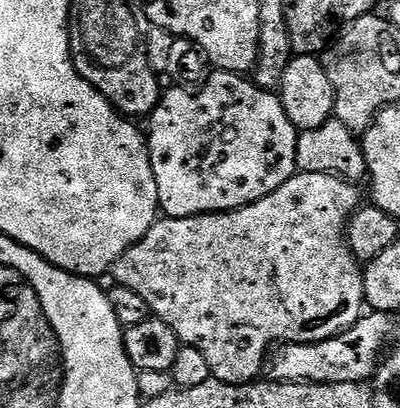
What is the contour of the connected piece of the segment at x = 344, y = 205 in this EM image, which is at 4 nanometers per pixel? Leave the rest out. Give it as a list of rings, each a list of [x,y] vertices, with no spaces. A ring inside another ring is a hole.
[[[294,173],[283,187],[271,191],[263,199],[255,203],[245,205],[242,209],[232,209],[226,213],[204,213],[198,217],[165,217],[159,219],[135,243],[121,258],[116,261],[111,270],[112,280],[123,287],[131,287],[145,300],[152,316],[158,317],[175,335],[182,345],[195,347],[195,351],[203,351],[207,358],[207,367],[212,380],[231,383],[232,385],[247,385],[262,376],[267,365],[267,354],[278,343],[294,345],[295,343],[319,343],[323,339],[338,337],[344,329],[350,329],[352,325],[363,316],[365,303],[365,275],[362,266],[359,264],[352,251],[349,249],[349,238],[347,230],[349,220],[357,212],[362,204],[363,198],[356,184],[351,181],[344,181],[335,175],[319,175],[318,173]]]

